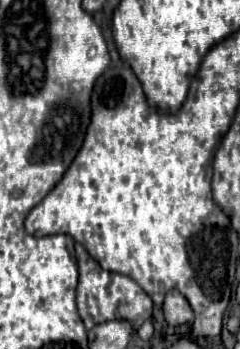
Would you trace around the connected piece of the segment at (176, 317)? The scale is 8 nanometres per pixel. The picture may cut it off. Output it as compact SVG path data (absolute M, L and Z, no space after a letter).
M177 289L167 293L163 311L165 311L165 321L169 325L185 325L193 319L193 309L191 309L189 301Z

